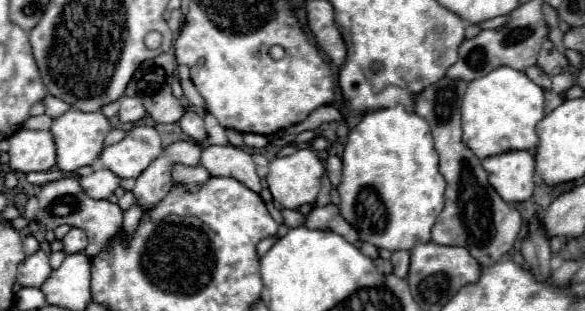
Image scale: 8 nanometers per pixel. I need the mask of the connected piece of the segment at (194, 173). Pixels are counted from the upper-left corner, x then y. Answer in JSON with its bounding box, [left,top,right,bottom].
[173,165,211,191]

